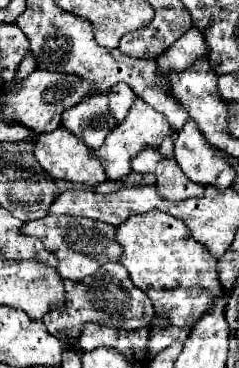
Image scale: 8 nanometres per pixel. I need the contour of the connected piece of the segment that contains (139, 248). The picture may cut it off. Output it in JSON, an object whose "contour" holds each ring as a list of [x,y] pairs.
{"contour":[[[159,210],[137,214],[117,228],[115,240],[123,248],[121,264],[129,270],[135,286],[145,290],[157,314],[171,318],[173,326],[191,326],[199,314],[211,310],[211,298],[223,290],[217,272],[217,258],[193,240],[181,218]]]}

